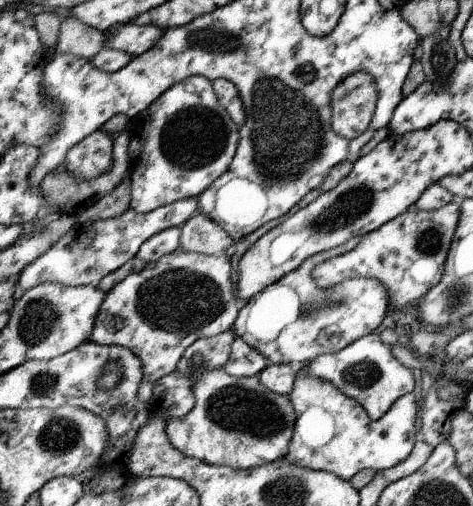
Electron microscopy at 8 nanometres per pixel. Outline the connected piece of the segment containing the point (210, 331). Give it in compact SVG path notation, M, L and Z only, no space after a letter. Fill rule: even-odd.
M196 252L166 254L157 262L148 262L138 273L130 273L108 293L101 303L96 325L89 337L90 342L103 346L122 346L134 352L142 363L144 377L141 379L138 397L149 403L153 398L153 387L162 377L172 373L182 359L182 354L189 345L200 338L212 338L232 329L236 315L240 315L240 303L234 293L232 283L232 265L224 253L216 257Z

